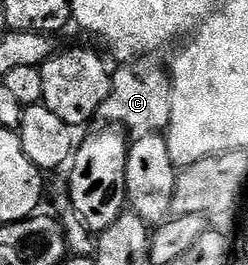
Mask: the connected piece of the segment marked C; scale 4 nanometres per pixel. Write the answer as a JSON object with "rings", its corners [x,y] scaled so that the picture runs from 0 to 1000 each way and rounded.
{"rings":[[[593,211],[480,245],[444,287],[435,377],[403,419],[415,464],[456,468],[540,513],[649,494],[681,457],[685,283],[617,215]]]}

